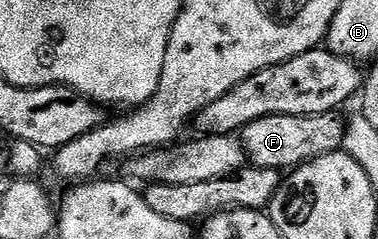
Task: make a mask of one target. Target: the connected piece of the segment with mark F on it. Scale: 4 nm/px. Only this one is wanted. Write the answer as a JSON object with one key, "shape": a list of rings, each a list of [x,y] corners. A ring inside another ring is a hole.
{"shape":[[[337,112],[311,117],[296,115],[272,115],[256,119],[241,130],[240,140],[246,147],[249,164],[255,169],[293,171],[325,153],[337,153],[346,139],[347,122],[338,118]]]}

